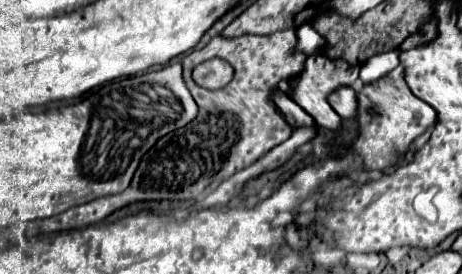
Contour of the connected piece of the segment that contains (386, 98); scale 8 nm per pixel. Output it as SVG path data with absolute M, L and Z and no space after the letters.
M395 67L391 73L375 83L365 85L357 93L359 108L359 139L353 149L365 157L367 169L387 169L397 159L397 153L405 153L415 137L419 137L429 125L435 123L437 115L431 105L417 99L403 79L403 67Z

